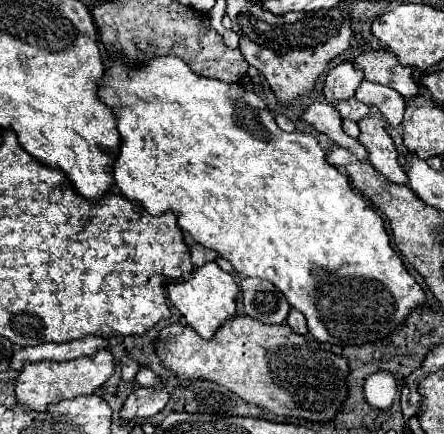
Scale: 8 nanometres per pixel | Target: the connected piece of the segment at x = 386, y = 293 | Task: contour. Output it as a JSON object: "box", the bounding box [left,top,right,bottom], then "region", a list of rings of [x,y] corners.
{"box":[97,55,425,347],"region":[[[107,55],[105,71],[107,73],[103,75],[97,91],[99,91],[99,101],[105,103],[115,113],[117,131],[121,135],[121,151],[113,165],[113,179],[115,179],[115,185],[121,189],[123,197],[127,197],[129,201],[139,201],[151,215],[173,211],[177,215],[179,227],[185,233],[189,233],[203,247],[213,249],[223,259],[231,261],[237,273],[241,273],[243,277],[259,277],[259,279],[271,281],[275,287],[279,287],[285,293],[291,307],[299,309],[305,315],[309,323],[309,333],[317,341],[327,341],[327,343],[345,347],[345,345],[361,345],[361,343],[385,339],[409,315],[415,303],[423,303],[425,293],[419,287],[419,283],[413,279],[413,275],[407,273],[401,257],[391,249],[389,235],[383,227],[383,219],[379,217],[379,213],[371,209],[371,205],[365,201],[363,195],[351,189],[347,175],[343,175],[337,167],[327,163],[325,151],[321,149],[321,145],[313,135],[299,133],[299,131],[287,133],[279,129],[265,101],[255,91],[243,91],[239,83],[223,83],[219,79],[197,75],[187,67],[183,59],[171,57],[171,55],[145,59],[139,63],[129,63],[119,55]]]}

